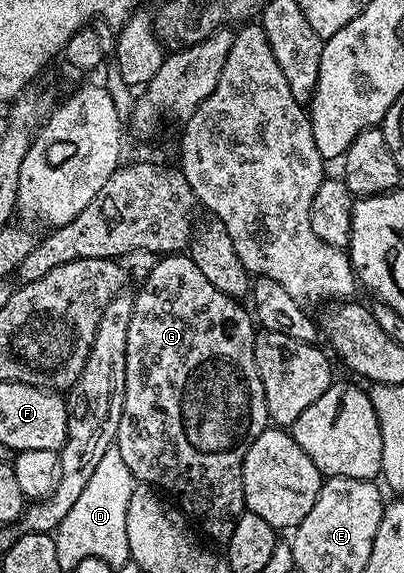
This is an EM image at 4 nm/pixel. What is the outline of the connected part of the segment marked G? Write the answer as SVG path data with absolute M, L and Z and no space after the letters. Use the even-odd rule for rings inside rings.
M166 254L155 264L154 268L144 276L142 289L134 296L132 318L128 322L128 350L126 351L126 389L124 390L124 410L118 427L116 447L120 456L135 481L149 484L163 493L171 492L178 499L178 504L211 536L214 540L225 542L232 538L232 530L236 530L236 522L246 511L244 502L244 482L242 467L244 454L248 454L248 446L256 442L256 438L268 427L264 386L256 370L256 354L254 353L254 337L256 324L251 313L241 308L239 301L233 296L226 296L204 274L200 274L200 266L186 254Z

